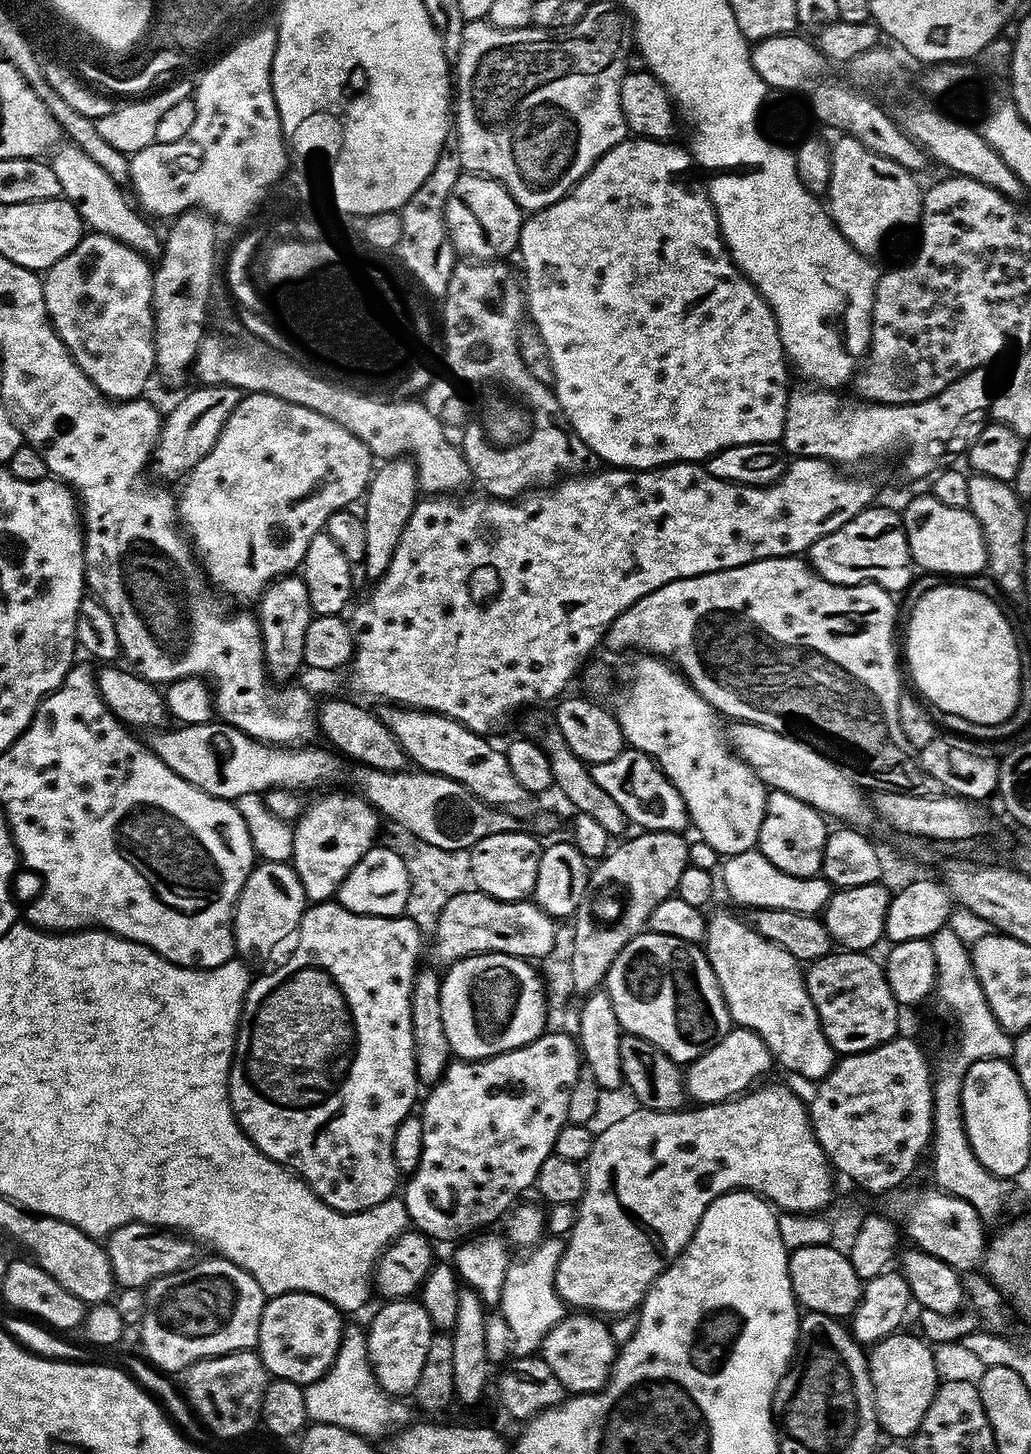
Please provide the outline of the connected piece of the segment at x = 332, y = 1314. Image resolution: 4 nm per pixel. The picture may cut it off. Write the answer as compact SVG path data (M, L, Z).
M287 1292L265 1299L255 1351L269 1377L301 1386L318 1382L338 1358L345 1317L326 1298L309 1292Z

